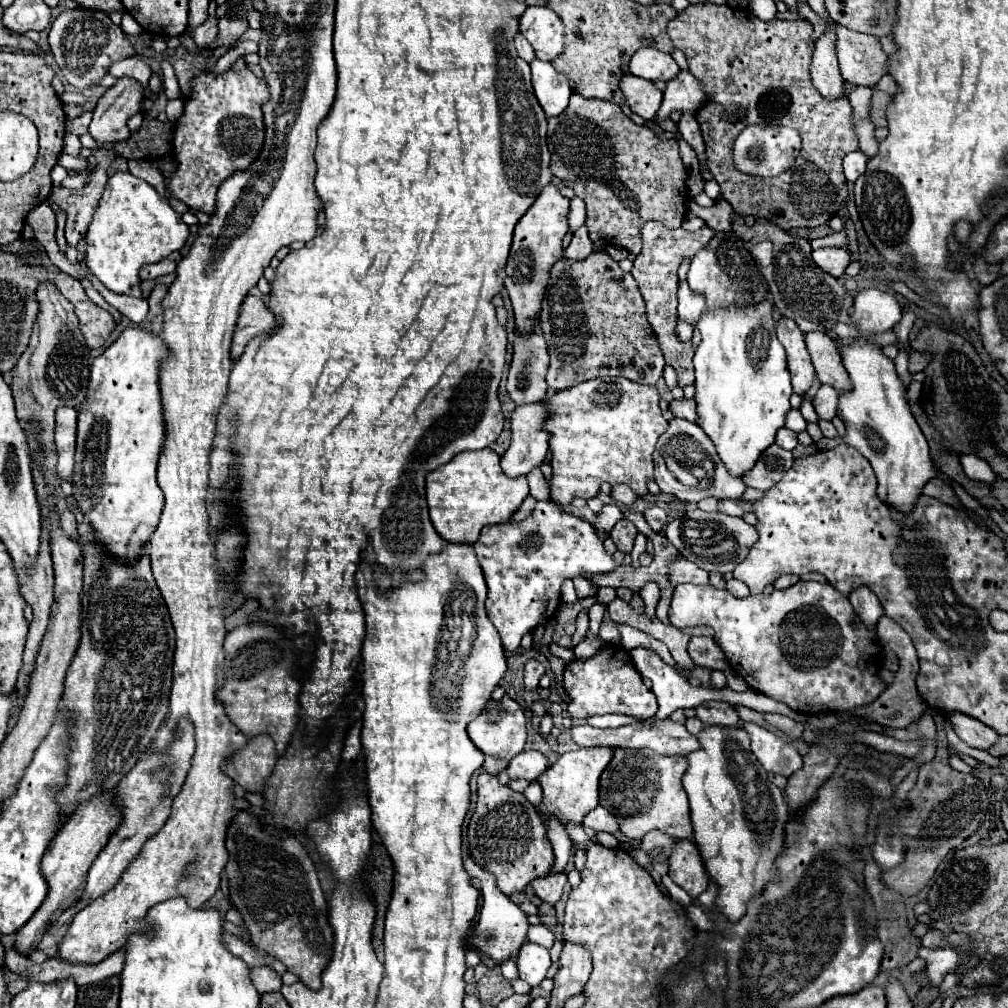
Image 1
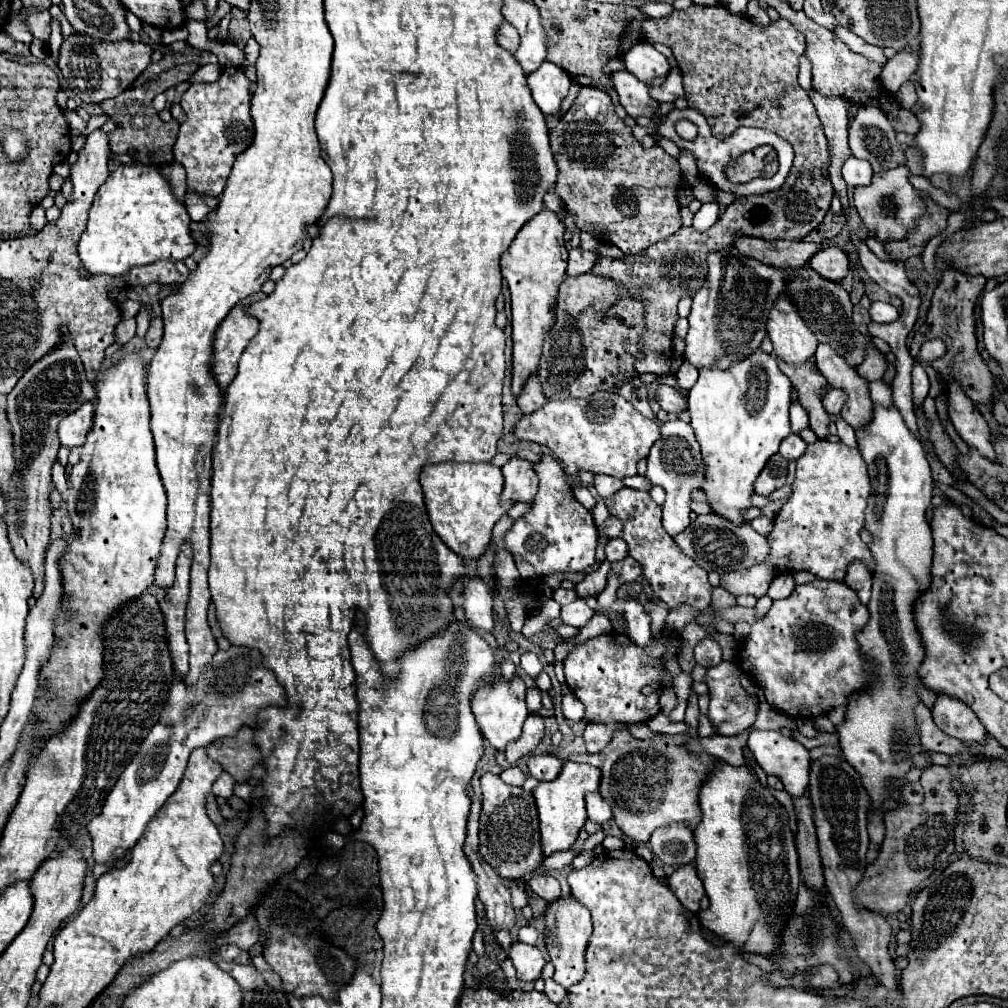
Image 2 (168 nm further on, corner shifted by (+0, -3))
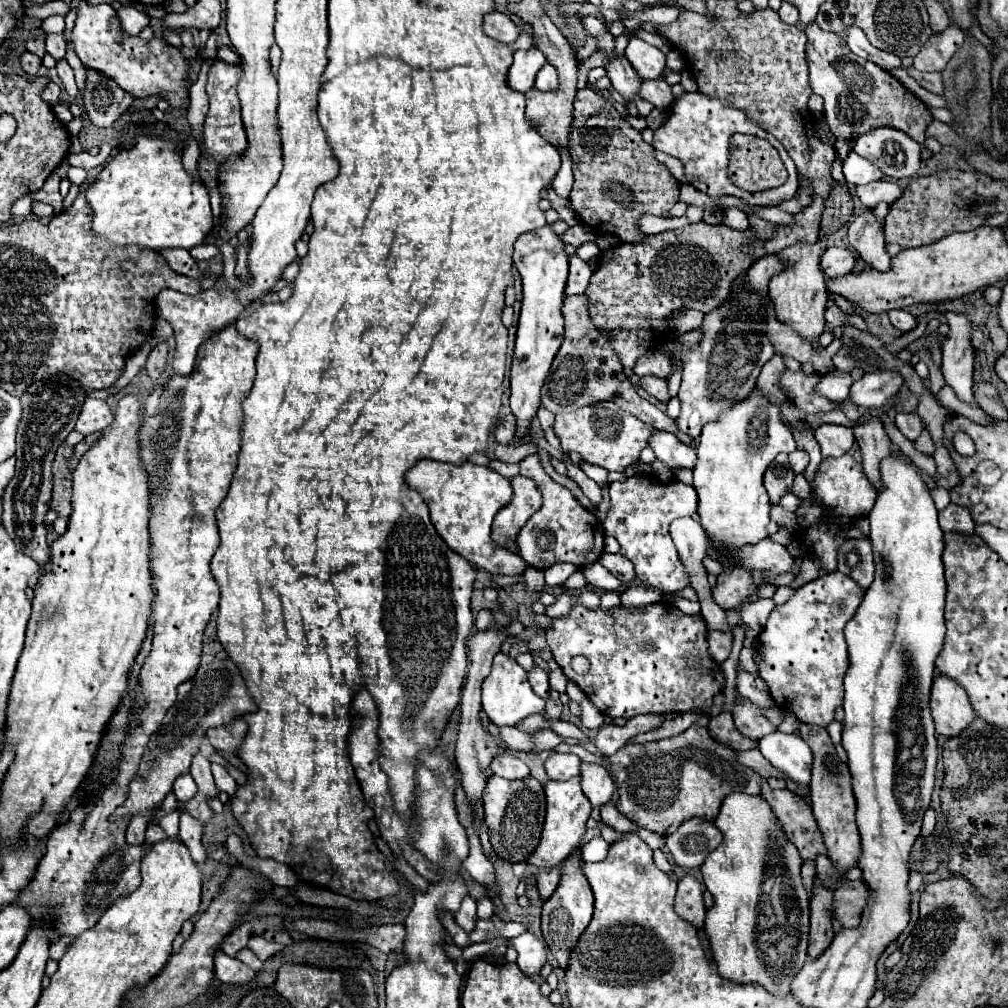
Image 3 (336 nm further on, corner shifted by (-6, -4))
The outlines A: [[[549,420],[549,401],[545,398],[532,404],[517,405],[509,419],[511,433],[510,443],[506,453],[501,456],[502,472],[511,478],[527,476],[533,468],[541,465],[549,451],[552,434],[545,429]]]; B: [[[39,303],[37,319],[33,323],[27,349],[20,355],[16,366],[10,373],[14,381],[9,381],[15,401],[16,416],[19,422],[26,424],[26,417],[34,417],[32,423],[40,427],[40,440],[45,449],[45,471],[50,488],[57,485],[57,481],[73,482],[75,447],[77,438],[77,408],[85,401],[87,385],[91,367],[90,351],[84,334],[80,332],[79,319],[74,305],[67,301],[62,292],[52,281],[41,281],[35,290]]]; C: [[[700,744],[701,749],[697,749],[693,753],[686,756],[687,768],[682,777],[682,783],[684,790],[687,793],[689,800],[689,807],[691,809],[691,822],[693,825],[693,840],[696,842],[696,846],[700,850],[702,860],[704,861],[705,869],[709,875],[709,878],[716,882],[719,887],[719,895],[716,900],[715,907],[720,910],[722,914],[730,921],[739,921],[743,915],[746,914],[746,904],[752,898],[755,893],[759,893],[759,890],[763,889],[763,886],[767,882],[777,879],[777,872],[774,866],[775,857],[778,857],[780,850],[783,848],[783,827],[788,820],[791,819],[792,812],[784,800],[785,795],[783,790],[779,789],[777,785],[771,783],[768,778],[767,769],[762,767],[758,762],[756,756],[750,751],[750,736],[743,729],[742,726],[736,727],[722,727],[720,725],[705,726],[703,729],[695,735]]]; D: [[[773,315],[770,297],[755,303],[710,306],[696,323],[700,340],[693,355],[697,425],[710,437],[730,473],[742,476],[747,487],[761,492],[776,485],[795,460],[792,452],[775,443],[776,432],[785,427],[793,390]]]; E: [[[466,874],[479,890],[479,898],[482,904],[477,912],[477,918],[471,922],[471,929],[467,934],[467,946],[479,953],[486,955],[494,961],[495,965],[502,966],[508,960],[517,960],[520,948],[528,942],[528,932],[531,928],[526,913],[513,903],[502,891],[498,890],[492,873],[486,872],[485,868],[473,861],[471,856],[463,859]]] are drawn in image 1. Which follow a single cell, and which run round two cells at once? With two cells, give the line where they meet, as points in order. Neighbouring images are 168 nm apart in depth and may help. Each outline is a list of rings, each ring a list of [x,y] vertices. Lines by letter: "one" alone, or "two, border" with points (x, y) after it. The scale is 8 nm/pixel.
A: one
B: two, border (76, 408), (63, 405), (54, 411), (53, 442), (56, 456), (54, 472), (57, 480)
C: one
D: two, border (774, 443), (770, 444), (757, 457), (754, 464), (743, 476)
E: one

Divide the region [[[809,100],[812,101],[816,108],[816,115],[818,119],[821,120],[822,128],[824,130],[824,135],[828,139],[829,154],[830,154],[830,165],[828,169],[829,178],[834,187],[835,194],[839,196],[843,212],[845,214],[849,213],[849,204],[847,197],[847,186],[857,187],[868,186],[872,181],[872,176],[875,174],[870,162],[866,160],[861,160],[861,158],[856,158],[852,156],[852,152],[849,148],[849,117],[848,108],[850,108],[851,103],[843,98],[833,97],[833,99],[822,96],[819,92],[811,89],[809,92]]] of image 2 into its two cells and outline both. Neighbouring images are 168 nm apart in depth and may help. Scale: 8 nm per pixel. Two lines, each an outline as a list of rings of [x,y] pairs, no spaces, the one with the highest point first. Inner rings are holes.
[[[811,89],[809,100],[816,108],[816,115],[821,120],[824,135],[828,139],[830,165],[828,169],[829,178],[834,187],[835,194],[839,196],[843,212],[849,213],[847,197],[847,184],[843,180],[841,168],[845,160],[852,156],[849,148],[849,117],[848,108],[851,103],[843,98],[833,97],[833,99],[822,96],[819,92]]]
[[[850,156],[842,165],[841,173],[847,186],[857,187],[868,186],[875,174],[870,162]]]

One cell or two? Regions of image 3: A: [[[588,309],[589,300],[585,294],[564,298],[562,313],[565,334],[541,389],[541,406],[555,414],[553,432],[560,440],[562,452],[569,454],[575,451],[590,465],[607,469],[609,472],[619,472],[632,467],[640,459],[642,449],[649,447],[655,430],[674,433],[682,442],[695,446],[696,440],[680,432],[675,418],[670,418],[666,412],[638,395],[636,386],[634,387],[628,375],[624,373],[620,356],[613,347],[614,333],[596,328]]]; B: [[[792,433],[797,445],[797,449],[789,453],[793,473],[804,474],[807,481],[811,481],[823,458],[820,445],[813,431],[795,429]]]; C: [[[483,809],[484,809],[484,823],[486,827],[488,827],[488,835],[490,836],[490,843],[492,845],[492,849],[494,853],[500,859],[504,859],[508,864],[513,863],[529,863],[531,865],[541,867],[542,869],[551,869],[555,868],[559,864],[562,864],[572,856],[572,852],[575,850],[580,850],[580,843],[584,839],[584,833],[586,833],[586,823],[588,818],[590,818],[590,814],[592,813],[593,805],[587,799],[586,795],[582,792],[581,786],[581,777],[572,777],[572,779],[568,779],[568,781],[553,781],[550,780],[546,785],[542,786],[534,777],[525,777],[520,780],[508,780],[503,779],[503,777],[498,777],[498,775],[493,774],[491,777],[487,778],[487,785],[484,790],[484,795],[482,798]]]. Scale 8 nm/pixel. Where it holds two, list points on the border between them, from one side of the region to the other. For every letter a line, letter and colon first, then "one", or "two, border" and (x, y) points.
A: two, border (555, 414), (573, 411), (581, 405), (602, 399), (611, 400), (647, 422), (654, 430)
B: two, border (797, 448), (802, 448), (808, 456), (808, 463), (804, 473)
C: two, border (543, 786), (545, 798), (543, 826), (538, 844), (529, 855), (527, 862)

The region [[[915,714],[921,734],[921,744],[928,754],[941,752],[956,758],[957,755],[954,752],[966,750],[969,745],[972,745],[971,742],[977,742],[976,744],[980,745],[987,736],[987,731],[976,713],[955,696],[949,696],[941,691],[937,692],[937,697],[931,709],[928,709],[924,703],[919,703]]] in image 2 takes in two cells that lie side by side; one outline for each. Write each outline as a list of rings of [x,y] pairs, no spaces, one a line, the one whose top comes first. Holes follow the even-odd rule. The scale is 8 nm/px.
[[[937,692],[931,714],[934,724],[943,733],[969,745],[972,745],[971,742],[980,745],[987,736],[987,731],[976,713],[955,696]]]
[[[924,703],[918,704],[915,714],[921,734],[921,744],[928,754],[941,752],[948,754],[952,758],[956,758],[957,755],[955,755],[954,752],[960,752],[960,750],[969,748],[969,744],[964,743],[964,741],[952,738],[952,736],[943,733],[942,730],[934,724],[931,709],[928,709]]]

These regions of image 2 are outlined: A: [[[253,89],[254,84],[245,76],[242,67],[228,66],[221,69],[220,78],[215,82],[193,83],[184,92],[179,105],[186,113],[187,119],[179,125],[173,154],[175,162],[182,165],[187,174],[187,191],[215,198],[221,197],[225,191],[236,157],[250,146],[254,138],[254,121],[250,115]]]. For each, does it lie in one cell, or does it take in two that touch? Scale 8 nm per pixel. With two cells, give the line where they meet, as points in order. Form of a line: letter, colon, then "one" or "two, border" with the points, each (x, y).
A: one

